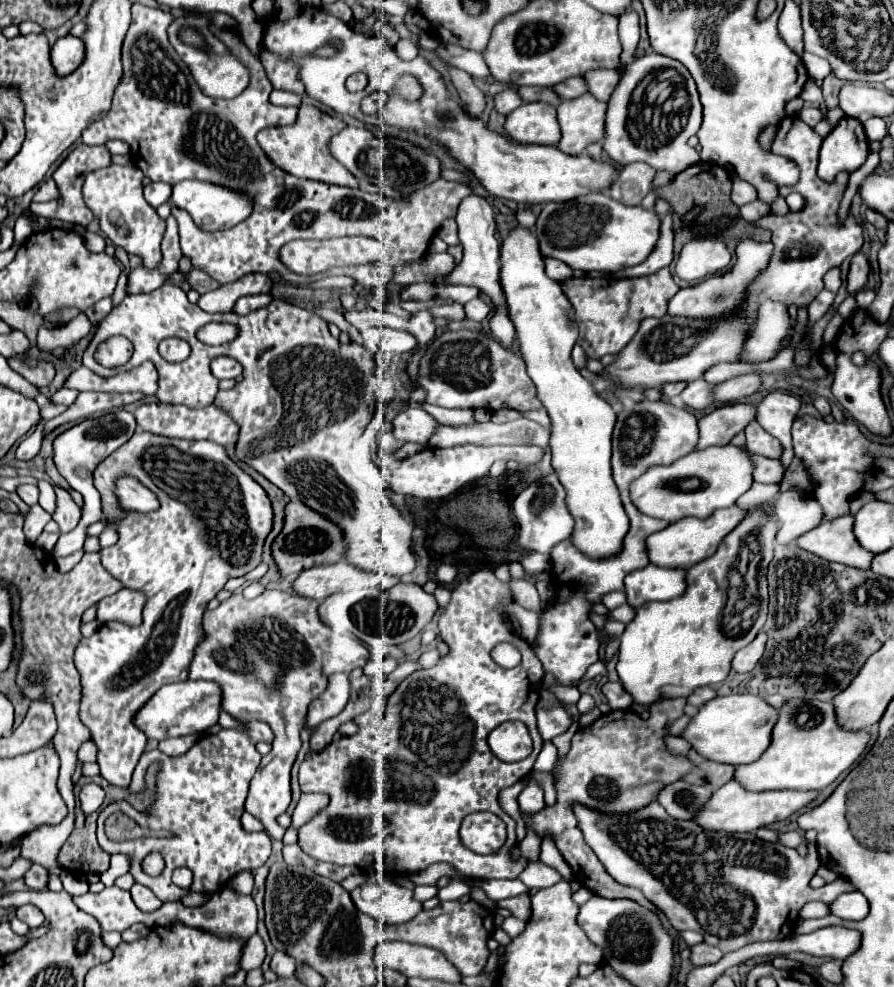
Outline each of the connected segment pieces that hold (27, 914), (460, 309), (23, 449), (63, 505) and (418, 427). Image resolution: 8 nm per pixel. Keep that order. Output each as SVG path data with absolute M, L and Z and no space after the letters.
M32 904L20 906L20 908L16 910L16 916L18 916L22 922L26 922L30 928L38 928L38 926L42 926L42 922L44 922L42 912L40 912L36 906L32 906Z
M454 302L450 306L436 306L436 308L430 308L430 312L438 318L446 318L450 322L462 322L466 318L466 312L464 312L464 306Z
M40 420L40 422L36 424L34 432L32 432L26 440L22 440L22 442L18 444L18 448L16 448L16 458L18 458L18 460L34 458L34 456L38 454L40 442L42 442L42 432L44 432L44 420Z
M54 486L54 490L56 490L56 496L58 496L58 508L52 514L52 518L58 522L60 534L66 534L66 532L70 532L78 526L82 510L74 504L74 500L70 498L70 494L64 488Z
M406 408L398 412L392 422L392 432L402 442L414 442L426 446L430 440L430 432L434 432L436 420L424 412L422 408Z

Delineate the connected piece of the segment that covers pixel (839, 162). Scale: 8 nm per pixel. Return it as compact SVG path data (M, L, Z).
M844 116L836 128L824 138L819 152L817 174L832 182L840 172L856 172L868 158L870 148L864 128L858 120Z

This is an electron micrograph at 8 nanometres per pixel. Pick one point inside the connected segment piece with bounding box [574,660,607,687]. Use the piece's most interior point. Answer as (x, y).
(598, 668)

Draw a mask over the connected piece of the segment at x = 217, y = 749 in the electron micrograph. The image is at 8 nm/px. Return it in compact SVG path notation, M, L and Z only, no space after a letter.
M254 720L254 722L242 722L242 724L244 724L244 730L230 728L230 730L220 730L214 736L202 736L184 756L178 756L178 758L170 758L170 756L162 754L160 750L144 752L138 766L136 766L136 770L134 770L134 776L138 772L144 774L144 770L148 770L150 764L160 766L158 774L156 774L156 796L154 796L154 802L152 802L150 810L148 812L138 812L128 802L126 804L124 802L114 802L114 804L106 806L98 816L98 840L100 840L100 826L102 826L102 832L104 832L104 822L114 812L126 814L140 828L168 830L169 836L165 838L178 836L180 842L184 840L186 858L182 858L184 866L180 867L190 868L194 872L194 882L192 882L190 890L178 888L170 880L170 874L172 879L172 872L166 872L166 876L160 876L160 884L146 884L162 902L178 902L190 892L202 892L202 894L218 892L222 888L222 884L226 886L230 882L232 876L236 876L238 872L244 872L248 868L250 870L260 868L270 856L270 838L268 838L268 834L244 832L242 826L240 826L240 814L244 812L244 800L246 800L246 794L248 794L248 784L250 784L250 780L252 780L252 776L254 776L254 772L260 764L260 758L262 758L256 752L256 742L272 742L274 734L272 734L272 728L266 722L256 722Z

